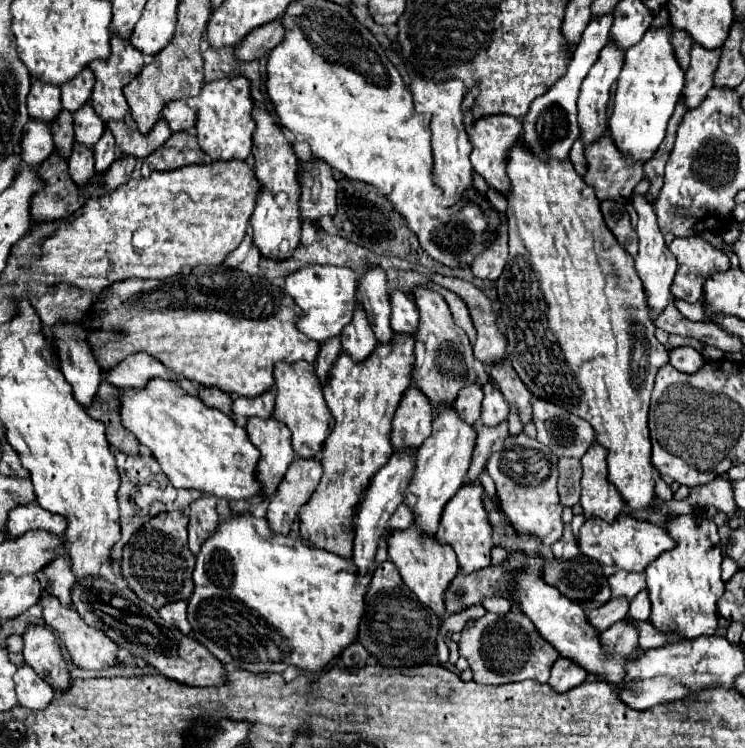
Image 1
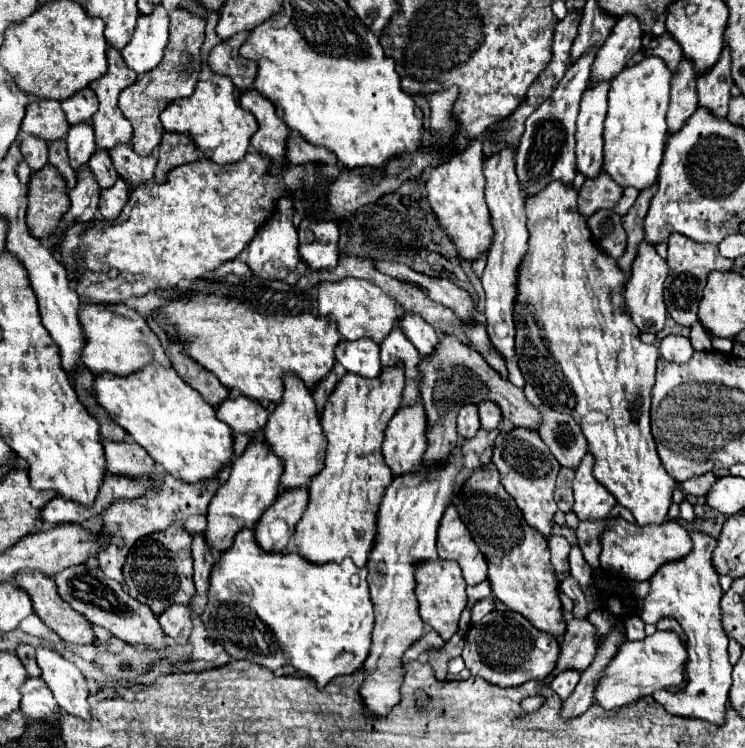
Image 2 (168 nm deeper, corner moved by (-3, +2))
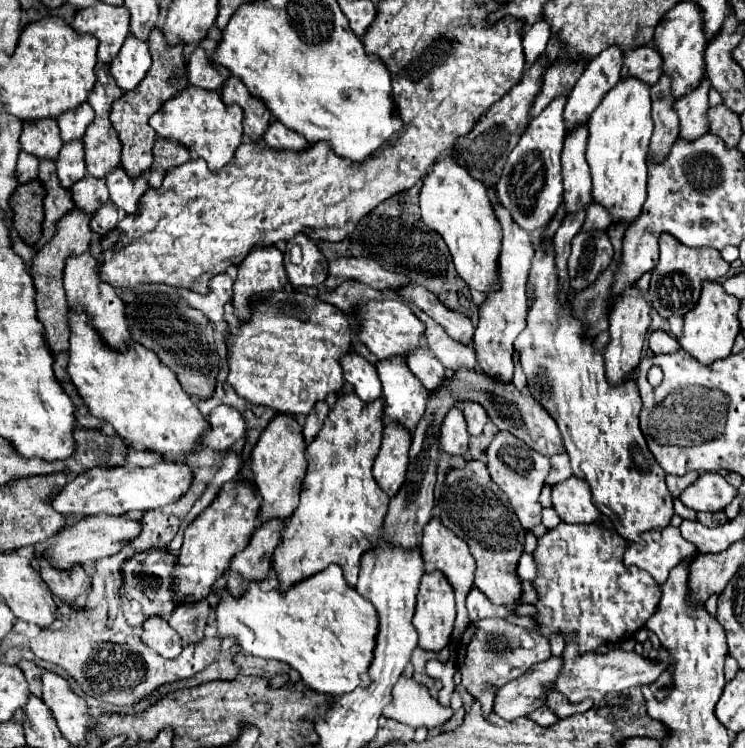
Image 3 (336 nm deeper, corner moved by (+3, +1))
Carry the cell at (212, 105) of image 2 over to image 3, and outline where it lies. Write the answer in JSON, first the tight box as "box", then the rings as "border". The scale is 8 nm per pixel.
{"box":[149,85,242,171],"border":[[[190,85],[174,99],[166,101],[149,119],[149,124],[158,137],[174,139],[180,145],[186,145],[186,149],[194,149],[194,153],[202,157],[212,171],[218,171],[234,157],[234,151],[242,143],[242,121],[242,109],[238,105],[224,105],[218,91],[206,91]]]}

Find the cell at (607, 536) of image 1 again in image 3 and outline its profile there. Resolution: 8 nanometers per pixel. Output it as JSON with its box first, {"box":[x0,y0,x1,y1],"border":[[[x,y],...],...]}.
{"box":[624,527,696,585],"border":[[[662,527],[642,533],[642,543],[628,543],[624,553],[626,567],[648,571],[658,585],[666,583],[670,569],[696,551],[694,543],[680,535],[678,527]]]}

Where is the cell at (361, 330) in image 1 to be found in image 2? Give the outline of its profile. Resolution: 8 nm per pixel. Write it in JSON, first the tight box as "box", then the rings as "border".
{"box":[336,340,382,378],"border":[[[342,340],[336,348],[336,360],[346,372],[364,378],[378,378],[382,372],[380,346],[372,344],[372,340]]]}

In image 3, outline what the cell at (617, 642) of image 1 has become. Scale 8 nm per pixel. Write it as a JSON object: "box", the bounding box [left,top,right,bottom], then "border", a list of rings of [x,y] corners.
{"box":[528,705,558,727],"border":[[[542,705],[542,707],[538,707],[534,713],[530,713],[528,715],[530,719],[534,719],[538,725],[542,725],[542,727],[550,727],[550,725],[554,725],[554,721],[558,721],[558,715],[552,711],[552,709],[548,709],[546,705]]]}

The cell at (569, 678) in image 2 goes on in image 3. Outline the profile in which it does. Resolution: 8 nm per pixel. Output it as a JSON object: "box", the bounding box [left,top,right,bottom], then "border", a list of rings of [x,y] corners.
{"box":[546,691,592,717],"border":[[[550,691],[548,693],[548,699],[546,699],[546,705],[558,715],[558,717],[570,717],[570,715],[576,715],[576,713],[584,713],[588,711],[592,705],[570,705],[570,701],[566,701],[566,697],[562,697],[562,693],[556,693]]]}

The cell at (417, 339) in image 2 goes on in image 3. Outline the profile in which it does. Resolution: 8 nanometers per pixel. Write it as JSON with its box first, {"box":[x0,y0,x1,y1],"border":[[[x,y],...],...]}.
{"box":[406,345,446,391],"border":[[[422,345],[422,349],[414,349],[414,353],[410,353],[410,357],[406,361],[408,361],[410,371],[422,381],[422,385],[428,391],[438,389],[446,377],[444,365],[438,361],[438,357],[434,357],[430,353],[430,349],[426,345]]]}

